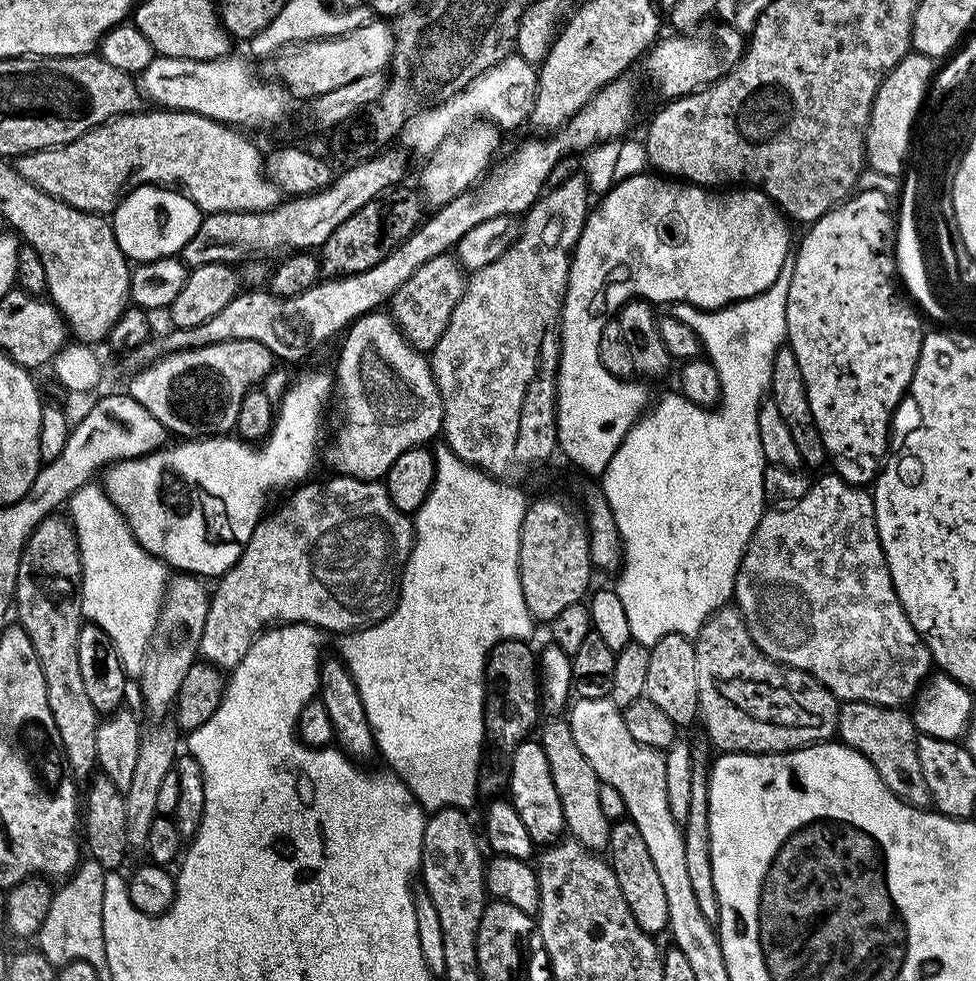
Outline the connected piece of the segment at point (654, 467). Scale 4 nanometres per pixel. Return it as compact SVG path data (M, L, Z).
M772 290L767 292L761 292L758 296L751 296L751 298L749 298L748 300L738 300L735 304L728 304L724 308L714 308L711 310L701 310L695 308L695 306L692 304L685 304L683 302L676 302L671 305L671 315L680 322L684 323L686 326L688 326L690 330L692 330L697 338L700 340L703 355L706 357L707 362L709 364L712 364L714 370L717 371L718 382L721 384L721 392L718 407L715 410L713 410L711 407L700 407L696 404L692 404L691 401L684 399L681 395L673 394L673 396L666 397L665 400L662 401L656 409L654 409L655 407L653 407L651 410L645 411L643 415L641 415L640 419L637 420L635 424L633 424L632 428L626 434L626 438L618 446L618 450L614 454L614 458L610 458L610 462L608 463L608 465L606 466L606 470L604 471L602 477L604 497L606 498L606 502L610 506L610 510L614 514L614 522L618 522L618 530L620 531L620 537L622 538L622 542L624 543L624 563L618 572L618 577L620 576L620 581L618 581L617 584L614 584L614 596L615 599L622 602L622 610L626 610L628 636L631 637L631 639L635 641L635 643L651 646L658 643L662 638L666 638L666 634L682 634L683 636L689 638L695 637L696 633L699 632L700 627L703 626L708 620L708 617L711 616L717 608L725 607L725 605L727 605L729 601L733 599L734 589L736 587L736 575L738 574L738 570L740 569L740 559L744 557L744 551L746 550L746 546L750 542L750 538L754 534L754 530L758 526L758 522L761 518L763 518L766 511L766 501L764 498L764 474L766 471L766 461L763 456L762 441L759 438L758 416L760 406L762 403L764 403L766 399L766 393L769 391L772 382L772 365L775 360L776 351L781 347L782 341L785 339L786 336L786 325L784 322L784 319L786 318L786 310L784 309L784 301L785 297L781 295L781 293L779 296L779 294L776 293L776 290Z

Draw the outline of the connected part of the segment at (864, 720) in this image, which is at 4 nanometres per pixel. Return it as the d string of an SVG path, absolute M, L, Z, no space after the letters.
M861 700L843 701L837 735L849 748L867 757L884 784L901 799L907 799L917 807L925 807L931 801L917 754L918 733L911 715L905 709L880 707Z

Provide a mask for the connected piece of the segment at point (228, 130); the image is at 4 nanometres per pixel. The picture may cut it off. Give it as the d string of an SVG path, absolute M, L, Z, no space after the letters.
M141 110L138 112L130 112L127 116L113 116L112 119L107 120L105 124L100 124L97 128L91 128L91 130L86 134L82 134L74 142L60 144L56 148L43 148L37 152L24 153L23 156L15 161L14 167L16 171L22 174L22 178L26 178L31 184L38 186L38 190L42 190L46 194L50 194L54 198L58 198L62 202L66 202L70 206L74 206L83 212L95 212L97 214L111 214L115 212L116 206L125 195L126 189L129 186L138 184L175 186L177 189L183 190L200 208L201 213L204 214L210 212L265 212L281 203L281 189L277 188L276 183L268 176L265 157L262 155L262 152L260 156L260 152L256 149L254 141L247 140L247 138L243 136L243 131L237 130L235 127L227 124L222 124L219 120L211 120L209 116L203 116L197 112L178 112L175 110L152 111L156 112Z

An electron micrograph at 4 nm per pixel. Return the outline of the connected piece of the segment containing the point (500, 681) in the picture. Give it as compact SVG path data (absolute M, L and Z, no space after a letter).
M524 638L503 640L494 645L484 665L484 730L487 743L496 752L512 753L531 733L528 731L537 727L536 715L542 712L538 703L538 656L528 643Z

